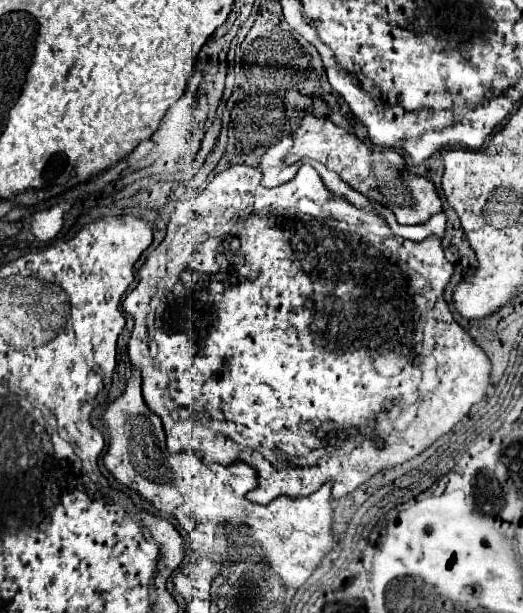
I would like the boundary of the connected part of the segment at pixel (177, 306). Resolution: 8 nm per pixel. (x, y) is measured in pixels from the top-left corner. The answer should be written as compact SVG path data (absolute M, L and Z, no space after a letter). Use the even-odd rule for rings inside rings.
M234 165L234 167L230 167L230 169L218 173L212 181L210 181L210 185L200 193L200 199L198 199L198 195L196 195L196 197L190 199L190 201L177 203L167 225L166 235L163 241L150 253L150 259L145 261L138 271L140 277L139 283L132 291L127 293L127 297L122 301L124 313L129 313L134 317L134 329L138 327L140 339L146 341L146 343L142 343L142 349L132 349L132 335L130 335L128 353L130 353L132 367L142 373L142 381L144 381L144 383L142 383L144 401L146 401L146 403L150 405L150 409L156 411L156 413L162 417L162 421L164 421L168 451L198 449L198 451L204 453L204 461L206 461L206 463L230 465L230 463L234 463L236 459L240 459L242 447L260 447L260 451L266 455L268 461L264 461L262 467L252 465L252 467L258 471L258 487L248 493L248 499L254 501L254 503L270 503L272 499L276 499L276 497L280 497L280 495L290 495L290 497L300 497L300 495L302 495L302 497L304 497L304 495L310 495L310 493L318 491L320 485L324 485L326 481L334 481L332 497L336 497L336 499L344 497L346 493L354 491L360 483L364 483L364 481L368 481L372 475L376 475L378 471L382 471L382 469L386 469L386 467L392 467L392 465L400 465L400 463L404 463L404 461L410 461L412 457L420 455L426 447L430 447L438 437L442 437L444 433L448 433L448 431L470 411L470 407L472 407L474 403L478 403L478 401L484 397L486 387L488 387L488 379L490 379L490 367L492 367L492 365L490 365L488 357L486 357L484 351L472 341L472 337L454 321L454 317L452 317L452 313L450 313L450 309L448 309L448 305L446 305L446 301L444 301L444 287L448 285L454 267L452 267L452 263L446 261L440 239L426 239L426 241L422 241L422 243L410 243L410 241L404 241L404 239L394 237L392 231L388 231L388 225L386 225L376 213L360 211L360 209L352 207L350 203L344 203L342 199L338 199L336 203L332 203L332 201L326 201L326 203L320 201L320 205L316 205L314 201L312 201L310 205L280 205L280 199L276 199L276 203L274 203L274 189L260 187L260 171L258 171L256 167ZM320 205L322 205L322 209L332 209L330 215L320 215ZM244 213L249 214L250 217L248 217L246 221L238 221L238 223L236 223ZM362 441L366 441L366 447L356 447L356 445L360 445Z

